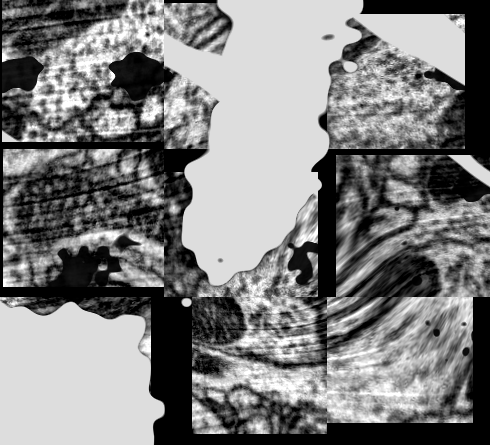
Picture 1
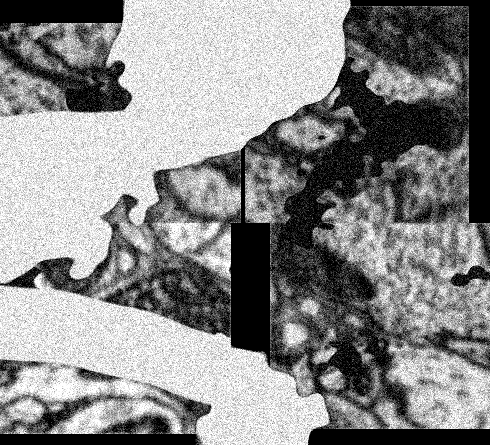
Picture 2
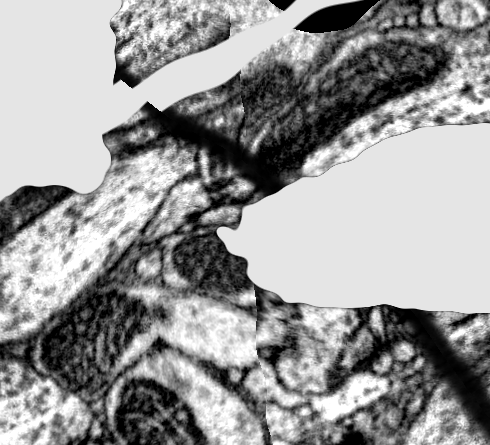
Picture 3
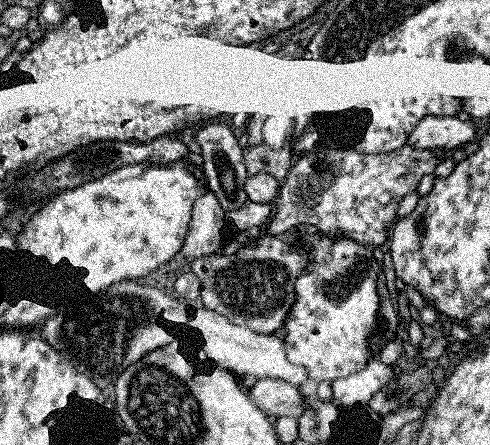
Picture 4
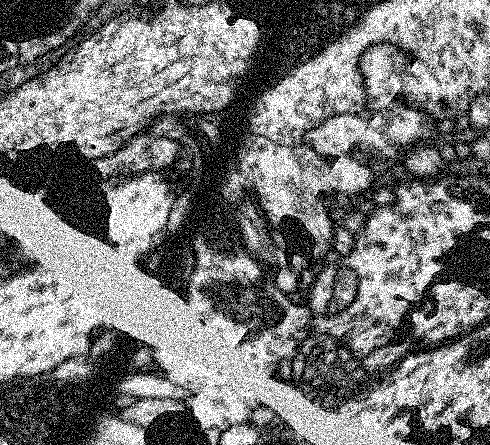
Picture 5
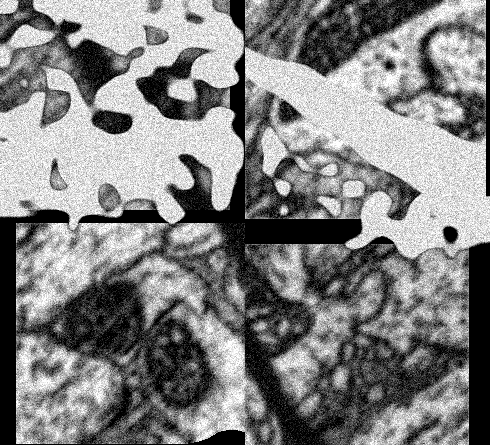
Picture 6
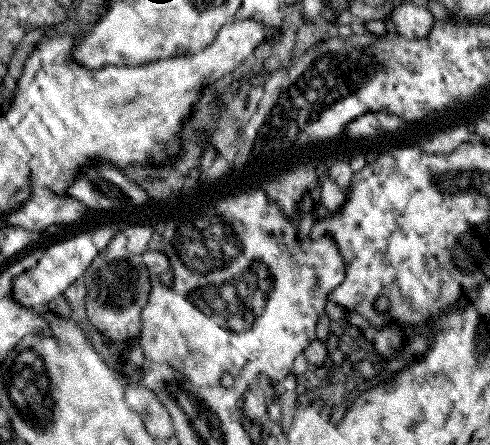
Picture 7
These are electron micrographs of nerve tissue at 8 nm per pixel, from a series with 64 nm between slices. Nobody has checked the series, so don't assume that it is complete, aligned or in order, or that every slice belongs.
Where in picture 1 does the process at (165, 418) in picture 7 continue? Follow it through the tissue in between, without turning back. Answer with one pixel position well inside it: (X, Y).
(244, 398)

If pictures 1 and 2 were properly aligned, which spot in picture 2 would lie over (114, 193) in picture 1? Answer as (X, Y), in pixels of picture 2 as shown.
(130, 287)

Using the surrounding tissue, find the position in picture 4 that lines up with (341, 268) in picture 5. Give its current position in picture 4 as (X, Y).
(416, 213)

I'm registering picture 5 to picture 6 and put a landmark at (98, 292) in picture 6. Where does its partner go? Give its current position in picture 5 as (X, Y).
(7, 388)

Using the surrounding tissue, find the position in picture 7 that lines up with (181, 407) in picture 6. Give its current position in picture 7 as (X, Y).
(43, 437)

